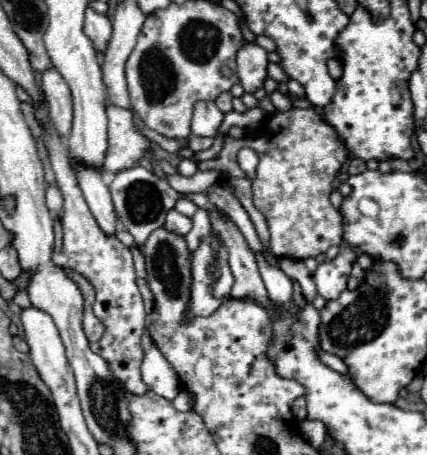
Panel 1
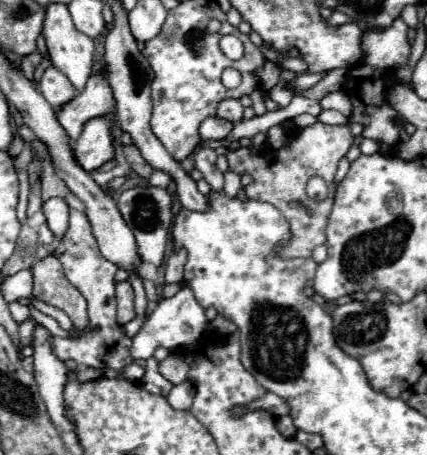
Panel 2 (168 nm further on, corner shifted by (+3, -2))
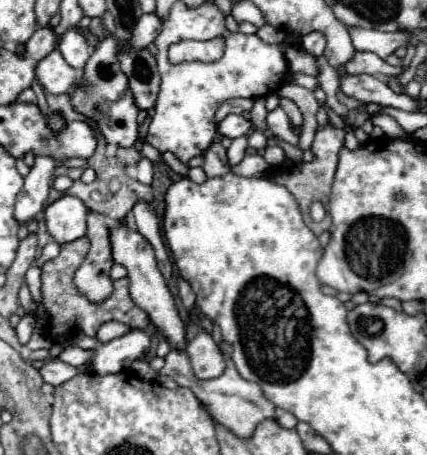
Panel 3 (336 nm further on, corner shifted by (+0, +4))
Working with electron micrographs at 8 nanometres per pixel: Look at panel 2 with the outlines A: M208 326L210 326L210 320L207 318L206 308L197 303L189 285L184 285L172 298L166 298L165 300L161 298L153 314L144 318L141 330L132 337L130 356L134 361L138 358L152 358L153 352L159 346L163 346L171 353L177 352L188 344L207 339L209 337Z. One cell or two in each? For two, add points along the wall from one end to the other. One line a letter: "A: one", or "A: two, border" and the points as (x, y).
A: one

